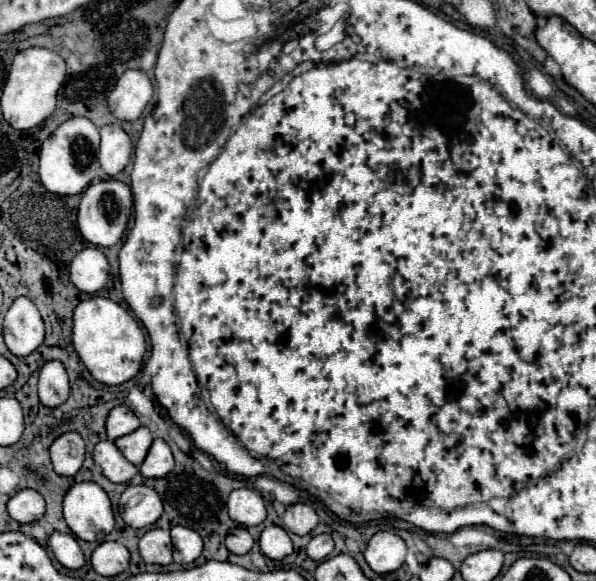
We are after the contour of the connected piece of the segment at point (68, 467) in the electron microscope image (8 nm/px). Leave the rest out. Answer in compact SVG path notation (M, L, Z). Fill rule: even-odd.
M68 431L54 439L50 445L50 457L54 471L64 477L72 477L78 473L84 461L84 439L76 431Z

